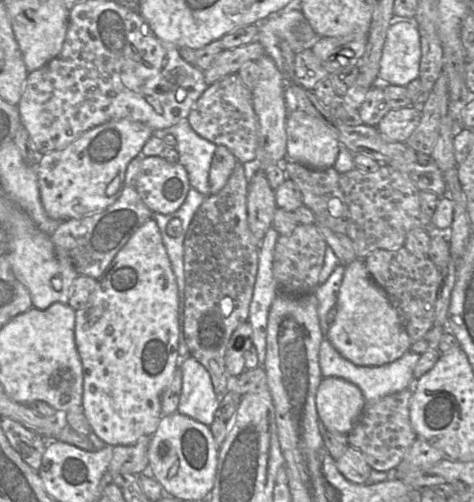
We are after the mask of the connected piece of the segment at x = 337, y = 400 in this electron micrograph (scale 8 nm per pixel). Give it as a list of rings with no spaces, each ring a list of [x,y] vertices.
[[[342,378],[322,379],[316,393],[319,420],[327,430],[348,435],[366,407],[361,390]]]

